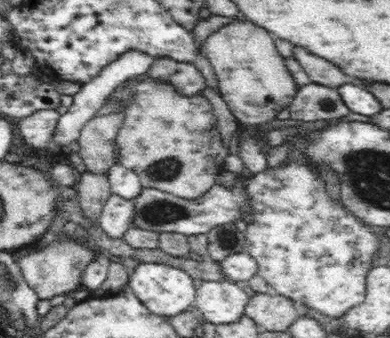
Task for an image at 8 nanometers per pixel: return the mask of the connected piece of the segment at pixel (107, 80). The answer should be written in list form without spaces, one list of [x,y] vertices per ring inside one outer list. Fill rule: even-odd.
[[[129,49],[118,59],[115,59],[115,61],[103,67],[91,81],[82,84],[80,90],[73,96],[73,104],[68,107],[68,111],[65,114],[61,114],[57,122],[55,133],[53,134],[52,143],[57,145],[57,147],[65,147],[65,145],[69,145],[71,141],[78,139],[81,135],[81,128],[95,116],[98,109],[111,97],[113,91],[115,91],[121,83],[125,83],[125,81],[145,76],[147,70],[153,63],[153,59],[154,57],[149,55],[149,53]]]

